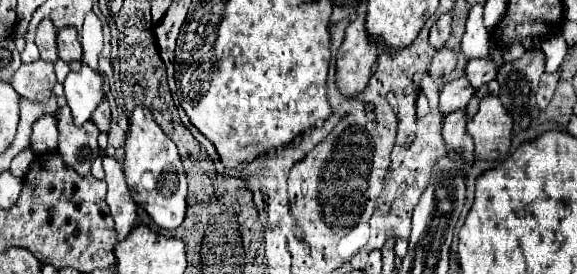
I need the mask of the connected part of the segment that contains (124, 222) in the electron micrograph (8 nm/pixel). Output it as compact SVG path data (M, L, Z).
M105 156L103 170L105 170L105 182L109 186L107 204L111 208L111 216L115 220L115 230L119 234L119 240L123 240L129 234L129 230L133 228L133 222L137 216L137 204L133 202L133 198L129 194L121 164L115 158Z

